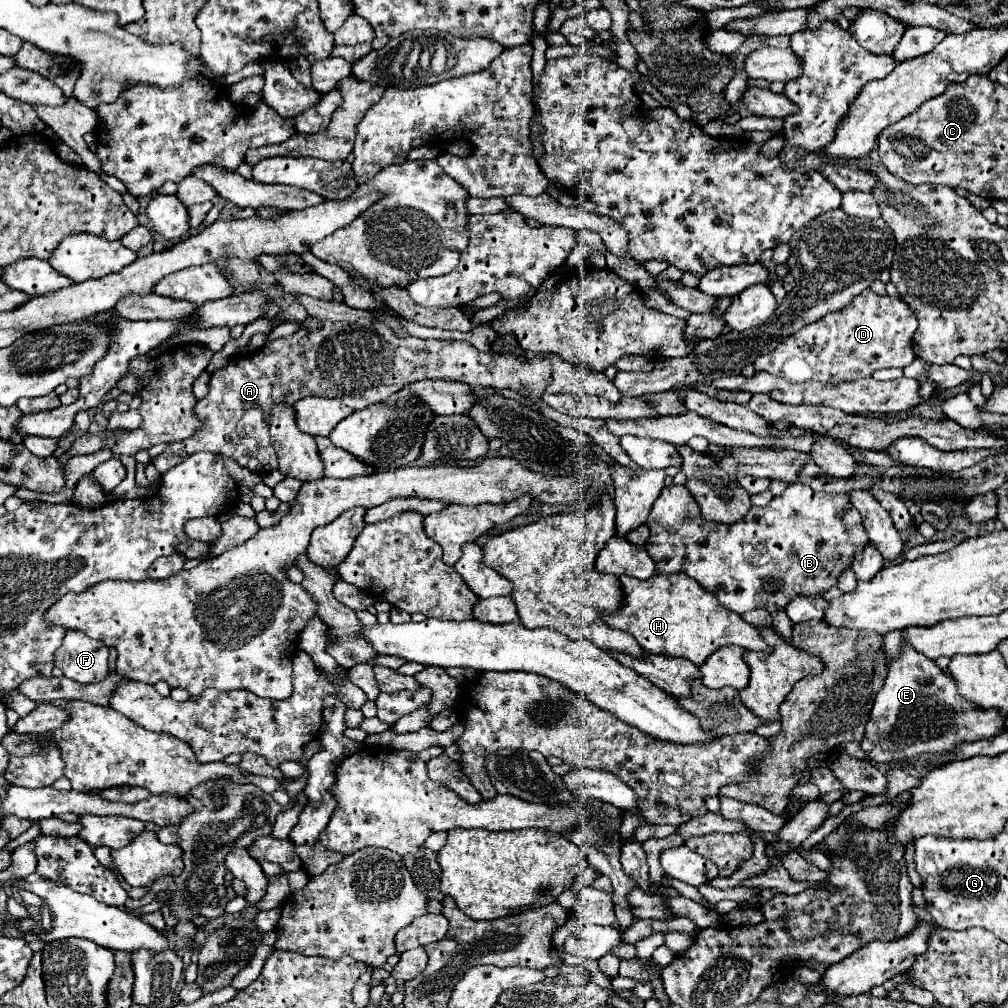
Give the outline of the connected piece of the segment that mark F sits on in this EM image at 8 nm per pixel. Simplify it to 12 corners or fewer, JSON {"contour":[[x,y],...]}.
{"contour":[[67,630],[55,666],[75,682],[109,674],[109,648]]}

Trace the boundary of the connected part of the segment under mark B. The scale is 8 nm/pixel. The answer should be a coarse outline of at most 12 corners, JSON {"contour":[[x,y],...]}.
{"contour":[[789,484],[735,524],[665,486],[659,574],[731,612],[837,584],[867,542],[849,494]]}

